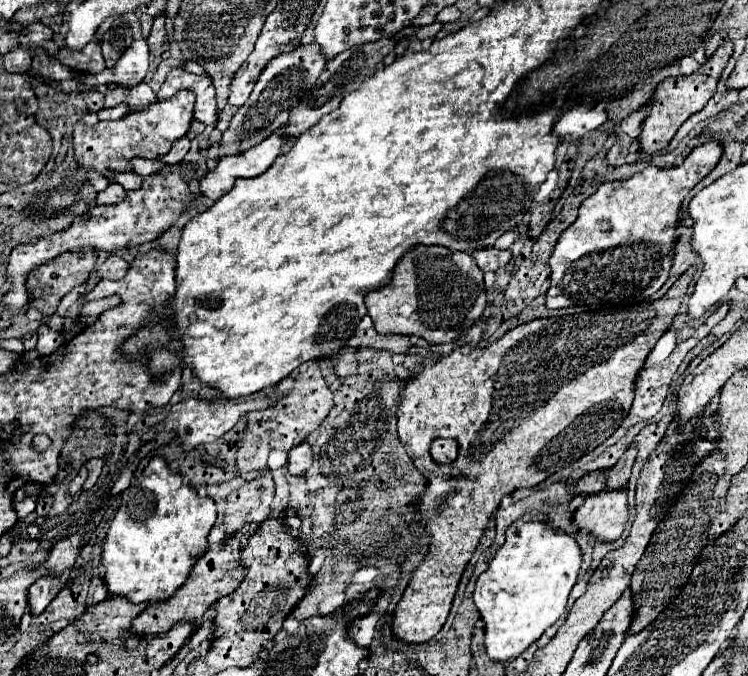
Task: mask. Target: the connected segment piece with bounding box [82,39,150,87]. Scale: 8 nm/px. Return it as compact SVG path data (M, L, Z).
M144 39L140 41L134 41L126 51L124 55L118 59L114 71L112 69L104 69L102 73L98 75L86 75L82 79L82 83L86 85L138 85L144 77L146 77L146 71L148 71L148 45Z

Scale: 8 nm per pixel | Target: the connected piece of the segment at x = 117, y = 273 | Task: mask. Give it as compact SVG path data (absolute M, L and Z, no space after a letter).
M110 255L100 267L98 267L98 277L100 279L122 279L124 275L126 275L126 271L128 271L128 263L122 259L122 257L118 257L118 255Z

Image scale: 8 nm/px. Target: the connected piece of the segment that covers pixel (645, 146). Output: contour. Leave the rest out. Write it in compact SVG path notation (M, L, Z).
M724 43L716 49L716 53L692 75L688 77L668 77L664 79L654 91L652 91L652 97L648 101L648 113L646 117L642 119L642 131L638 135L638 143L640 143L640 153L644 155L652 155L652 153L658 153L660 149L664 149L670 139L674 137L674 133L678 131L678 127L694 113L698 113L706 101L714 95L716 91L716 83L720 79L720 73L722 69L726 67L728 63L728 55L732 53L732 45L730 43Z

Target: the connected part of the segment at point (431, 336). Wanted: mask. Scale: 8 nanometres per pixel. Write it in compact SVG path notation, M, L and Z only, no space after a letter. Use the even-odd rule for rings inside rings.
M416 245L396 265L390 285L368 291L364 303L378 333L416 335L428 343L452 343L486 307L484 273L466 251Z

